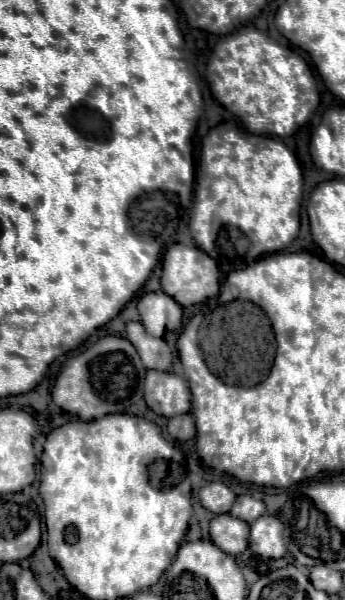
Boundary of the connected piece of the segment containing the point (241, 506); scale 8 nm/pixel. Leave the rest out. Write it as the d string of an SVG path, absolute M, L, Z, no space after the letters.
M241 495L241 497L237 497L235 505L231 507L231 515L239 517L241 521L251 523L257 517L265 515L265 503L259 499L253 499L251 495Z

